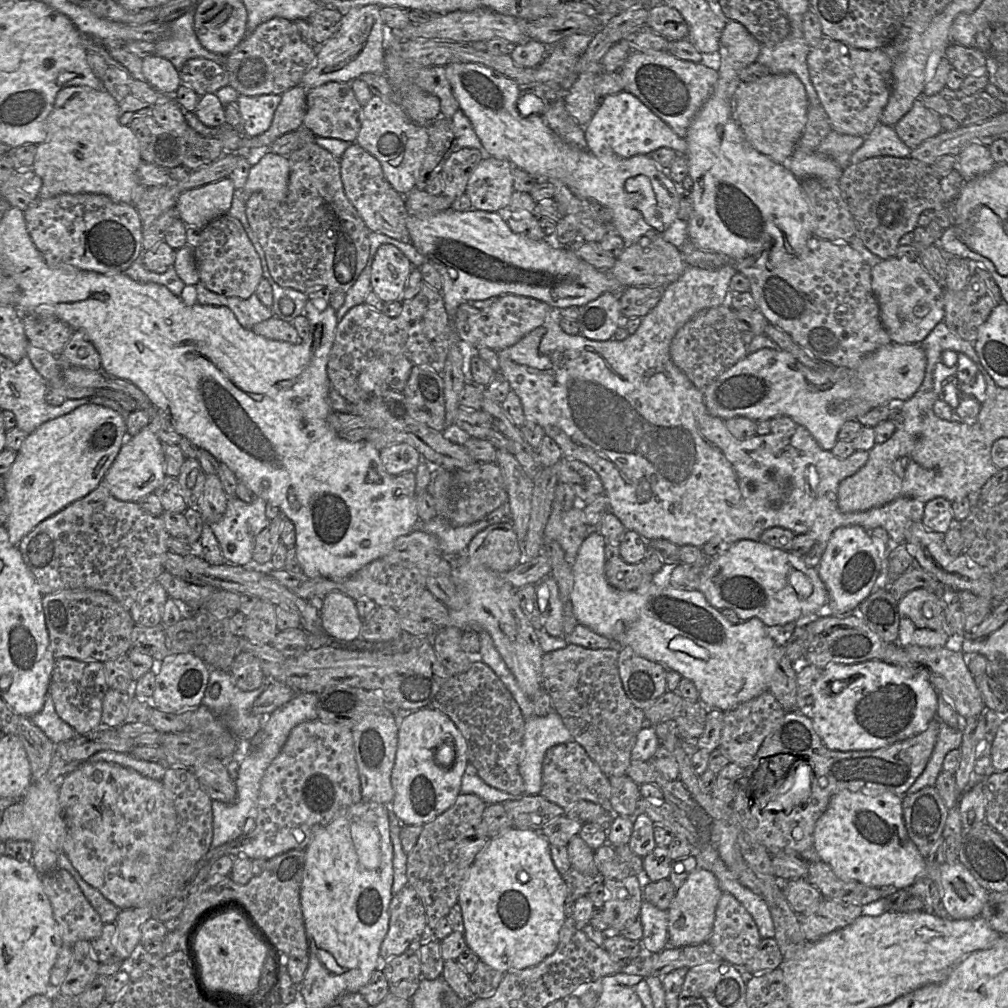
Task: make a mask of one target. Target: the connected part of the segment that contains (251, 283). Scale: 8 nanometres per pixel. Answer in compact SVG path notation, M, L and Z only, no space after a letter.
M227 213L202 229L201 243L194 249L194 257L200 282L216 294L247 299L263 278L261 260L242 223Z

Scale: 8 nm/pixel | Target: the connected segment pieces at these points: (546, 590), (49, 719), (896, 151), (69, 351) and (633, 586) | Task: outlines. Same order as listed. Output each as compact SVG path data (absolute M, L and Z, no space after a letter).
M547 576L535 585L542 630L553 637L563 635L563 604L559 589L552 576Z
M49 691L45 696L42 710L29 718L54 744L73 739L77 736L75 730L56 713Z
M879 124L867 136L864 144L852 155L851 164L879 156L910 157L912 149L896 133L894 126Z
M82 331L73 332L61 354L57 357L64 366L101 371L100 354Z
M621 557L606 561L605 577L611 586L621 591L637 591L653 583L653 574L644 562L628 564Z

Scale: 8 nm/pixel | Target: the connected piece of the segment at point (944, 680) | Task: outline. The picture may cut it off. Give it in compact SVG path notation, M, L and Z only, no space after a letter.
M953 636L949 638L946 646L935 648L916 645L901 647L897 643L887 644L882 661L887 664L899 665L911 671L927 671L929 682L937 693L942 694L963 719L967 719L990 709L986 708L982 695L975 684L975 679L969 671L967 656L960 649L959 639L961 638Z

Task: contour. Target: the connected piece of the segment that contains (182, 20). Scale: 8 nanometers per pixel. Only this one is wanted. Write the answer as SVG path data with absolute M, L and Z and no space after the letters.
M195 7L169 23L169 36L156 42L155 55L169 60L179 72L186 61L206 58L223 65L225 55L206 50L194 30Z

